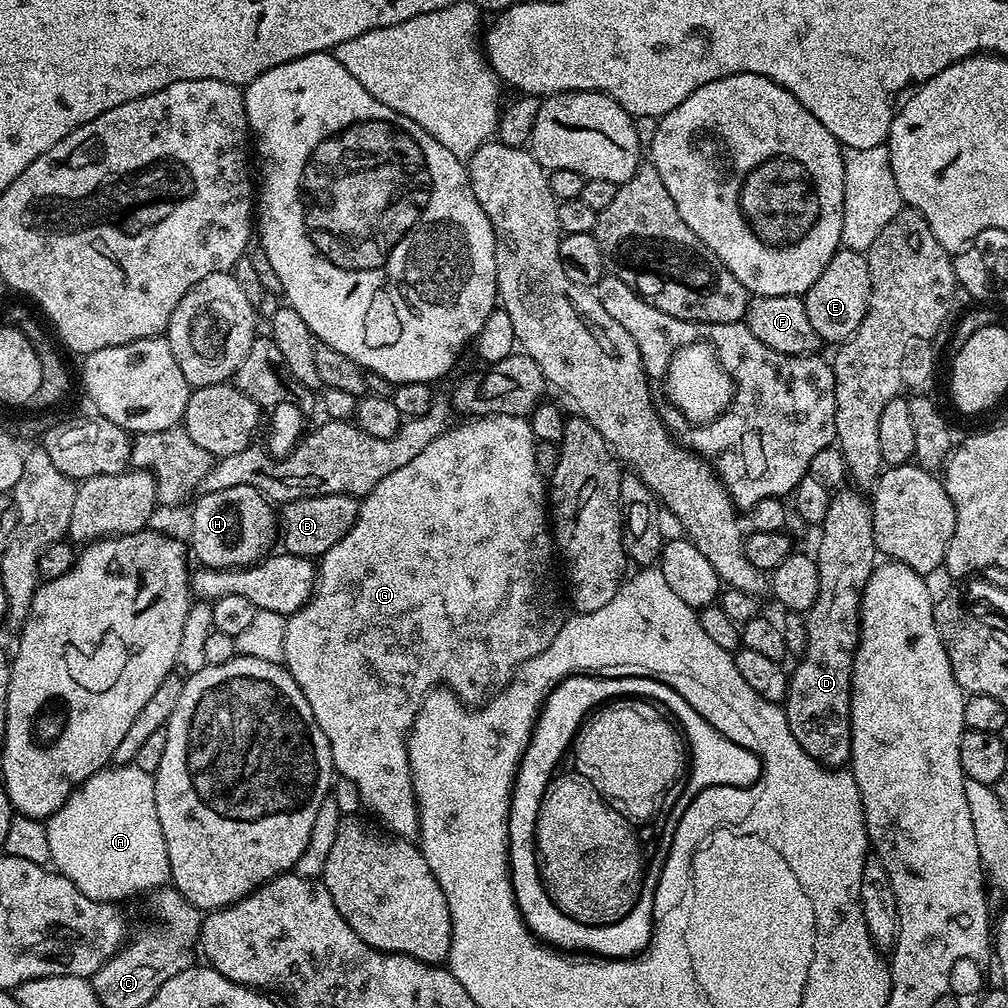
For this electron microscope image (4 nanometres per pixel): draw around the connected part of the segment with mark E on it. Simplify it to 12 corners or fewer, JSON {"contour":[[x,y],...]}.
{"contour":[[837,250],[802,296],[821,341],[852,337],[868,309],[867,255]]}

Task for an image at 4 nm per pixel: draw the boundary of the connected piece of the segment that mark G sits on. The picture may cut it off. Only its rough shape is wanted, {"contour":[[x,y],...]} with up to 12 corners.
{"contour":[[531,419],[449,427],[287,617],[333,769],[419,833],[406,737],[562,615]]}

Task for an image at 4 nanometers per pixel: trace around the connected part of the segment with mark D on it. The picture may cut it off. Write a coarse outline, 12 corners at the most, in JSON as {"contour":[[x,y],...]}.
{"contour":[[840,490],[814,551],[818,594],[782,707],[825,766],[852,758],[872,506]]}

